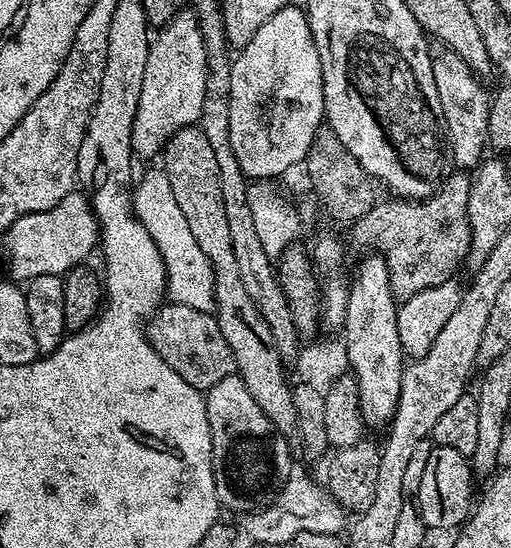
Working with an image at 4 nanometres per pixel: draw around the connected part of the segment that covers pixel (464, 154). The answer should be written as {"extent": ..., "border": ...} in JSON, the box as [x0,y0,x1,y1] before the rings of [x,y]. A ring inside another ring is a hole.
{"extent":[433,50,489,168],"border":[[[438,50],[433,55],[433,72],[435,73],[435,89],[439,89],[439,105],[443,105],[443,117],[447,117],[447,133],[449,147],[453,151],[453,162],[458,168],[476,168],[482,162],[489,147],[489,101],[481,88],[482,80],[453,51]]]}

